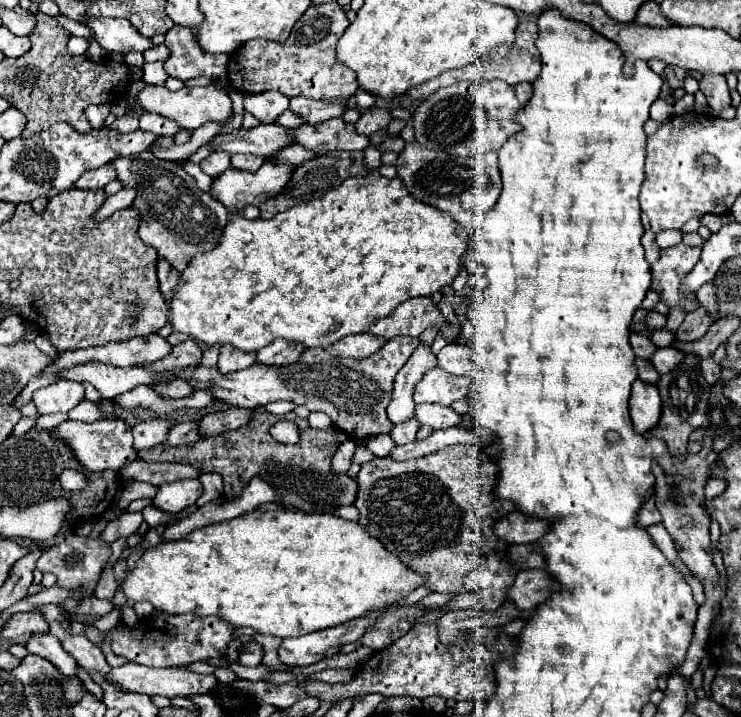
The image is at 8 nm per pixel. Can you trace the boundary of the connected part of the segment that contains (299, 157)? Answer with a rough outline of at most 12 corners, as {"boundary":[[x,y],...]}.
{"boundary":[[300,145],[282,149],[266,161],[288,161],[302,165],[306,159],[318,159],[320,153],[302,149]]}

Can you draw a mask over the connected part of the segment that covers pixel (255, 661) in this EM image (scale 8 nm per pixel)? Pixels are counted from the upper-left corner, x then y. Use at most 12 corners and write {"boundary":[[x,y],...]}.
{"boundary":[[255,641],[248,642],[239,653],[239,663],[257,666],[264,651]]}

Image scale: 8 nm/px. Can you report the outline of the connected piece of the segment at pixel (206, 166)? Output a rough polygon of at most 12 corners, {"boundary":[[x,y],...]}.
{"boundary":[[214,151],[200,163],[202,171],[218,177],[230,167],[230,155]]}

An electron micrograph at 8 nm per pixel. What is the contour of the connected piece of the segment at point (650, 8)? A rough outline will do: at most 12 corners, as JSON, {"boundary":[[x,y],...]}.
{"boundary":[[646,1],[636,21],[648,27],[670,27],[658,3]]}

